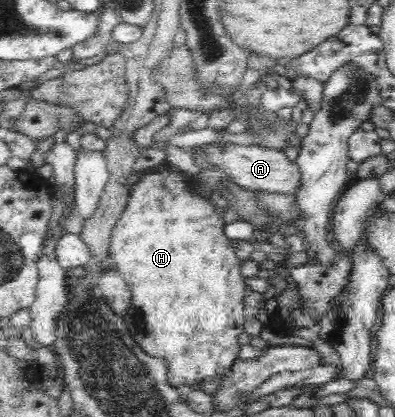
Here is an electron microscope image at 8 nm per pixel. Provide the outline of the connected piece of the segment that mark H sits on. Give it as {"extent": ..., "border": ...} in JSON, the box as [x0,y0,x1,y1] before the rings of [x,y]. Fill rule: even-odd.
{"extent":[109,171,249,390],"border":[[[157,171],[157,173],[149,173],[141,179],[137,180],[137,185],[133,185],[133,191],[129,193],[129,199],[123,213],[119,215],[117,223],[113,226],[111,231],[111,237],[109,239],[109,253],[110,259],[119,272],[119,275],[127,282],[129,289],[133,295],[133,305],[129,308],[127,315],[124,317],[127,325],[127,331],[129,335],[137,341],[137,345],[146,351],[149,355],[155,357],[162,357],[167,364],[167,377],[170,380],[170,384],[173,387],[177,387],[182,390],[188,390],[191,385],[197,385],[201,383],[203,379],[209,379],[209,377],[215,377],[215,375],[223,375],[230,371],[233,362],[239,358],[239,351],[241,344],[237,341],[239,335],[243,333],[243,323],[246,320],[249,311],[244,307],[245,296],[245,278],[241,274],[241,265],[239,264],[239,258],[236,256],[236,252],[233,251],[229,238],[223,233],[223,215],[227,209],[226,205],[221,203],[214,197],[205,199],[201,197],[199,193],[193,191],[193,187],[185,181],[183,175],[173,171]],[[215,201],[219,203],[219,209],[217,204],[215,207],[211,205],[211,202]]]}

